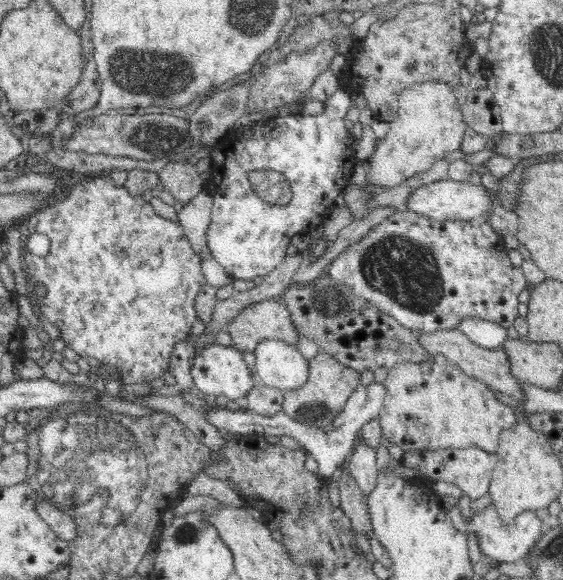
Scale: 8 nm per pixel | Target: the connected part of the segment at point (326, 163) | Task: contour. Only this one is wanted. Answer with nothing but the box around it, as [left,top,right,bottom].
[207,89,357,280]

